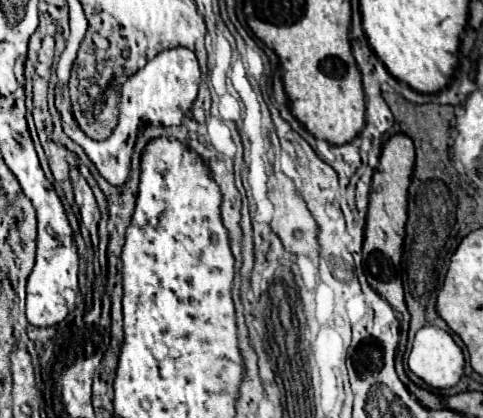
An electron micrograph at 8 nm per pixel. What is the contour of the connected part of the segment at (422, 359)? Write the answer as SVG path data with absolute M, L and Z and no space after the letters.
M428 324L416 332L412 352L408 358L408 366L414 374L418 374L432 388L444 390L444 388L452 388L462 378L462 374L464 374L464 352L446 330L440 330L436 326Z

